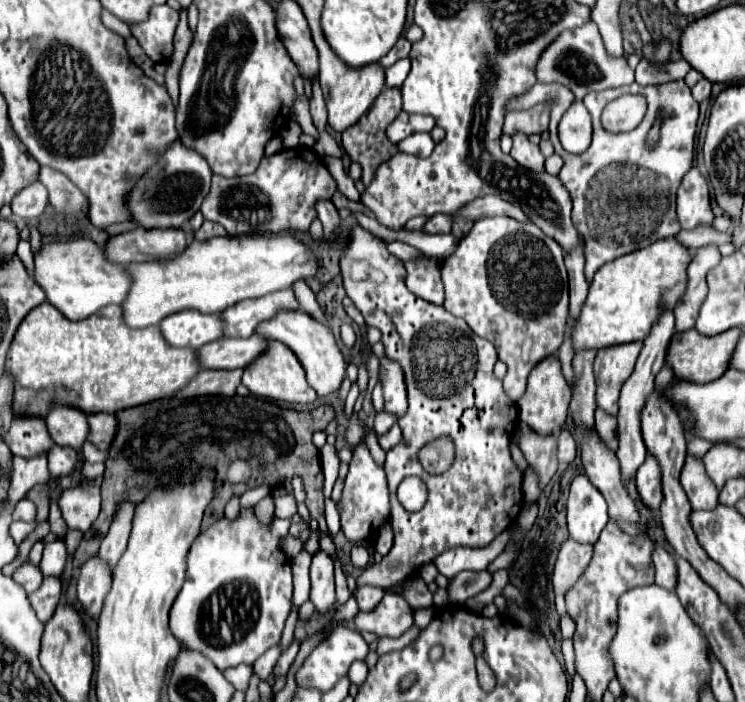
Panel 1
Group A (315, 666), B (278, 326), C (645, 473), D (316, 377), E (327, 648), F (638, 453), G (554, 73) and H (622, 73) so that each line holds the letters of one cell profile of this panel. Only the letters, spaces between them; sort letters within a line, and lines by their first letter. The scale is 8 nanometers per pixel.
A E
B D
C
F
G H

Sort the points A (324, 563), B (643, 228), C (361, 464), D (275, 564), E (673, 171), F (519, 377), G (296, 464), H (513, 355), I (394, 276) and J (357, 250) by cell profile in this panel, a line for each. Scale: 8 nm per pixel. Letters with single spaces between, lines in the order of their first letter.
A
B E
C
D
F H
G
I J

